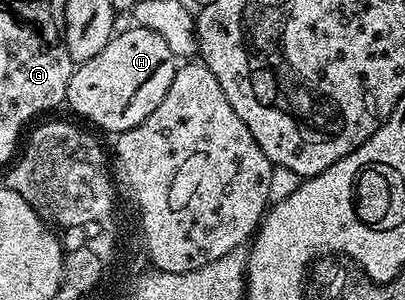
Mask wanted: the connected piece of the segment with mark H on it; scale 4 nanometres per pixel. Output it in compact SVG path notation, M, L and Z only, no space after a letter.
M138 25L131 29L113 33L94 60L81 62L72 71L66 106L81 114L85 123L93 122L88 123L93 127L119 132L142 124L162 104L162 96L166 96L176 75L178 59L170 44L153 30Z

